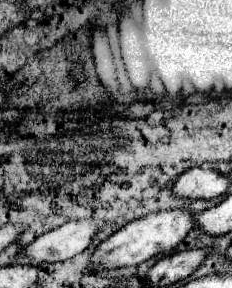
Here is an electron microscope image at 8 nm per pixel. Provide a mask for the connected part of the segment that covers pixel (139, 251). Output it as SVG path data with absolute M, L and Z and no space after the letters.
M174 209L174 211L148 213L140 219L130 221L120 231L116 231L106 241L102 241L102 245L94 253L92 269L96 269L98 265L108 267L108 269L118 269L118 267L126 267L126 265L140 265L158 253L166 253L166 251L176 249L184 241L184 237L192 231L192 227L196 225L194 217L196 217L196 213L192 213L188 209Z

